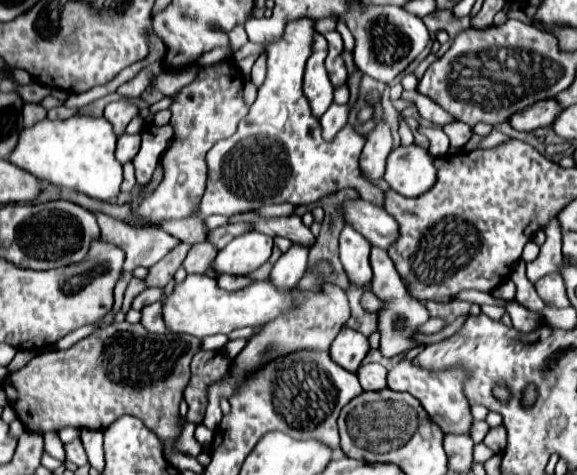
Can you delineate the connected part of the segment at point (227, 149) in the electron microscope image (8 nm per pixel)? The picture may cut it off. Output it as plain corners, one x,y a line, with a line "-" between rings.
298,18
286,24
284,36
266,48
268,74
256,102
240,120
238,130
230,138
216,142
206,156
208,190
196,216
222,214
230,218
236,212
252,212
264,204
282,202
302,206
348,186
354,186
362,200
384,206
384,200
380,200
382,190
360,176
358,158
364,148
364,136
346,124
332,142
326,142
318,118
310,112
310,104
302,92
302,78
306,60
312,54
314,34
314,20

